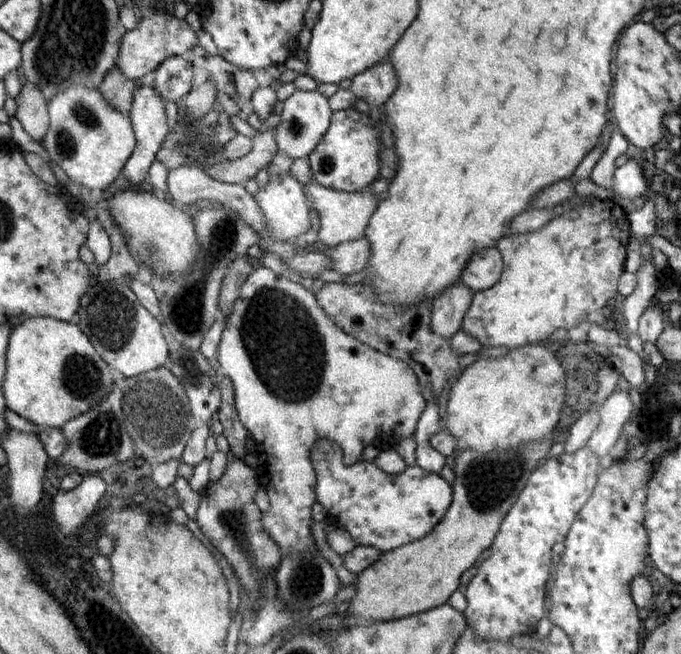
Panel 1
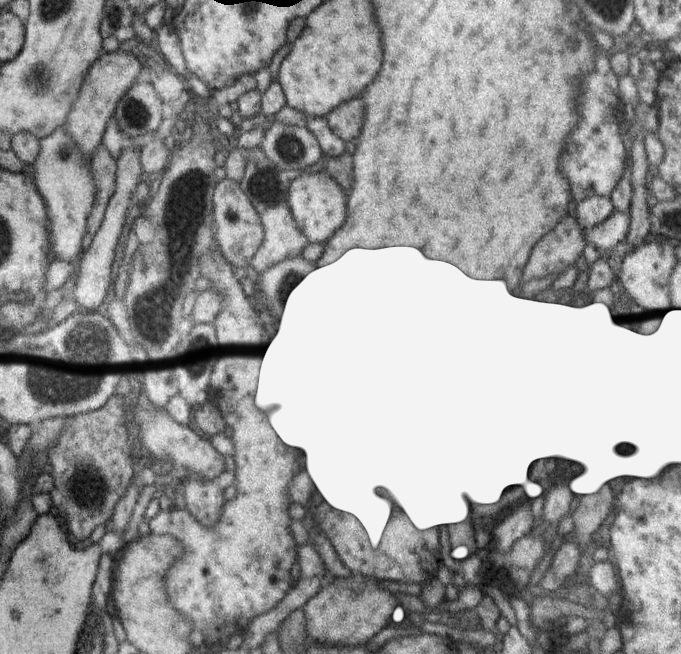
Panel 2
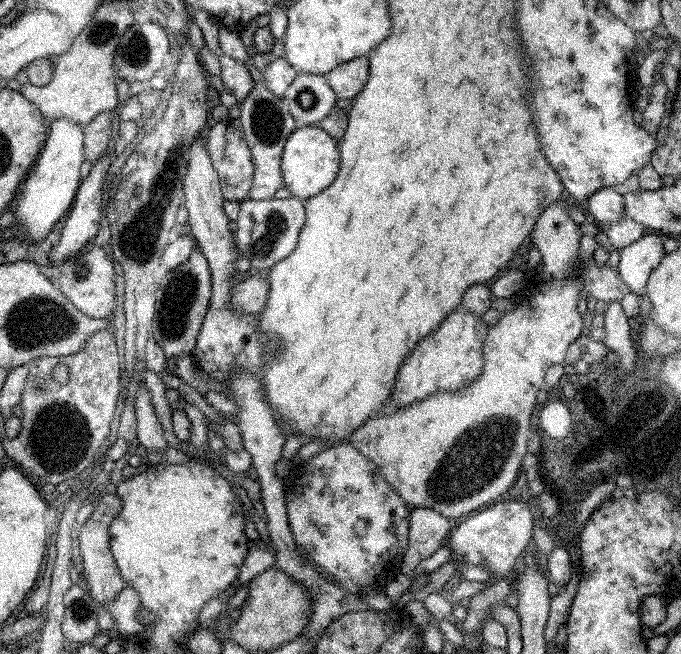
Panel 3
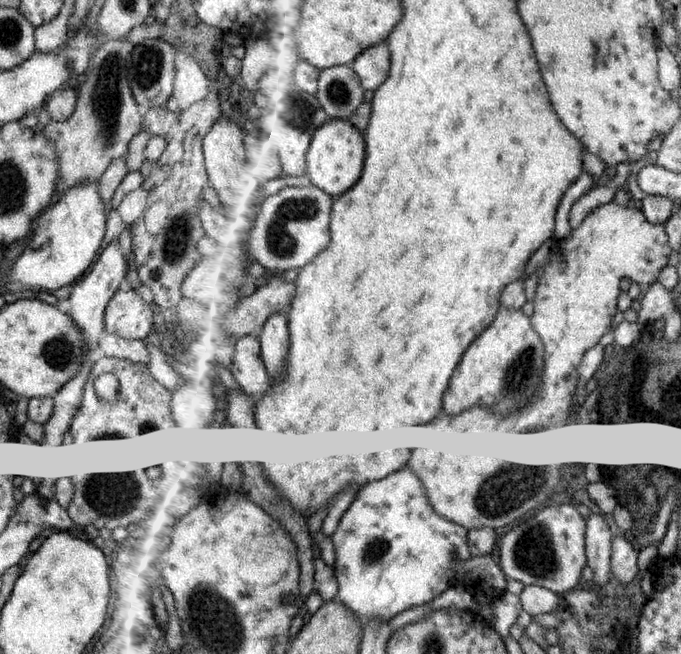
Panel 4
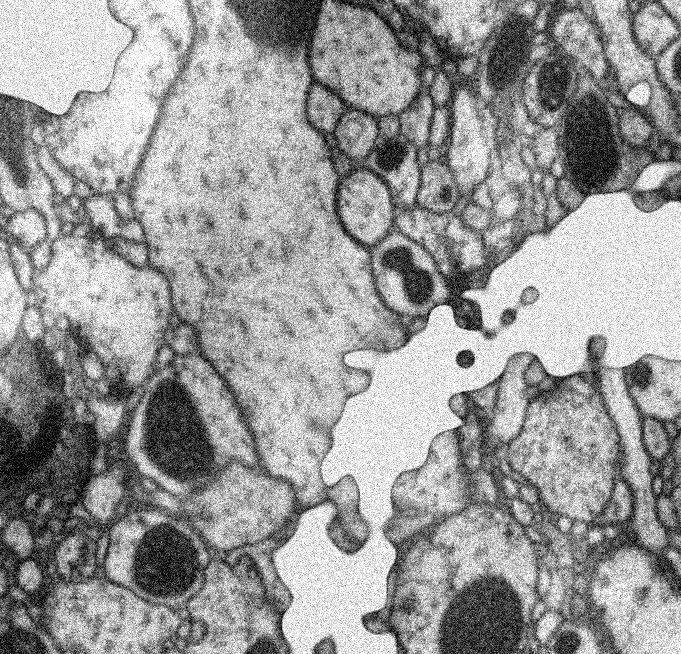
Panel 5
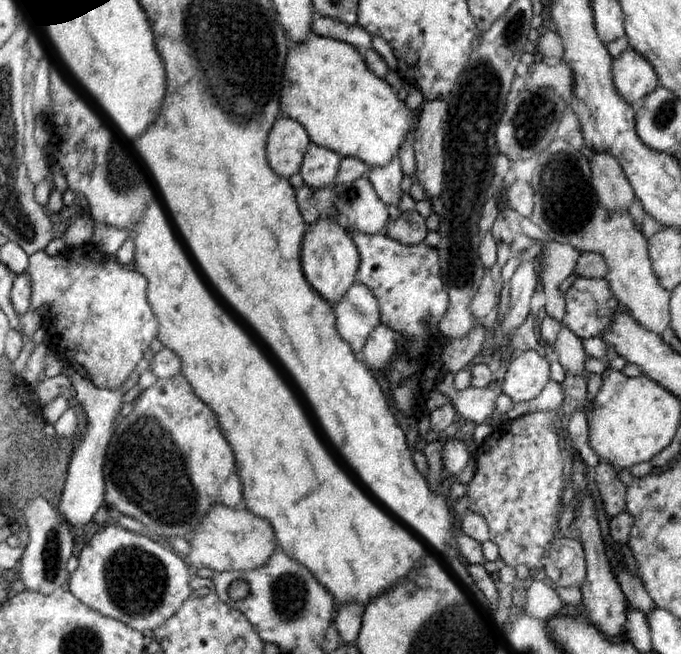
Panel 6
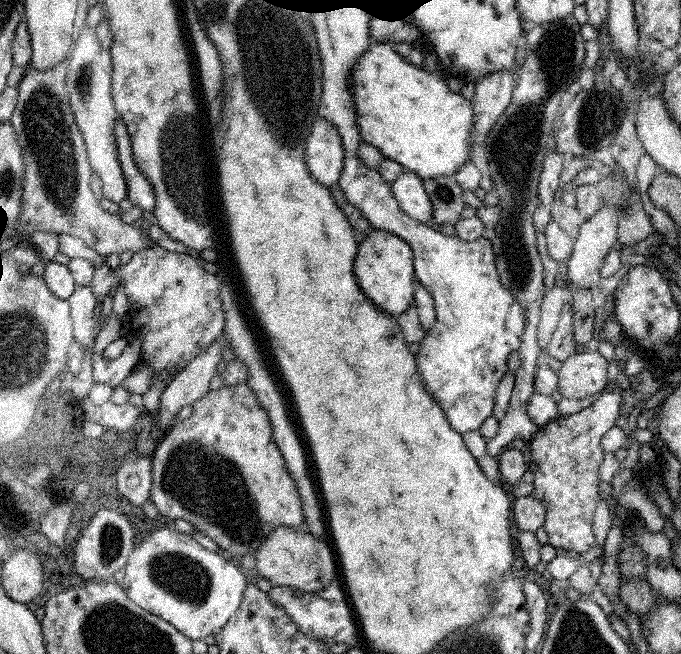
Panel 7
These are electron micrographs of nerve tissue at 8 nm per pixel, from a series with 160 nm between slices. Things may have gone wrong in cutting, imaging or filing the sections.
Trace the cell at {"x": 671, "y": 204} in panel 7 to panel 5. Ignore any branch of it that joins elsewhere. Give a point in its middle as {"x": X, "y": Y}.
{"x": 635, "y": 129}

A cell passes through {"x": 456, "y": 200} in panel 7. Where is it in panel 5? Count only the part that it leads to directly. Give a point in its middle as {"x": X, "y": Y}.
{"x": 415, "y": 122}

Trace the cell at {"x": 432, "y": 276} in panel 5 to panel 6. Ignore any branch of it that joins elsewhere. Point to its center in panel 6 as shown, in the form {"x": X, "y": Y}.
{"x": 356, "y": 311}

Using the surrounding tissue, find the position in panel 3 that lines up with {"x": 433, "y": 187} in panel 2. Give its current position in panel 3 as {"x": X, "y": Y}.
{"x": 435, "y": 150}

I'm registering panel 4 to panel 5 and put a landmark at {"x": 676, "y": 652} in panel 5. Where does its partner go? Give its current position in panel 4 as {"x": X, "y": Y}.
{"x": 17, "y": 651}

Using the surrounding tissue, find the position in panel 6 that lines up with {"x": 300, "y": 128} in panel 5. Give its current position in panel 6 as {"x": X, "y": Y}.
{"x": 264, "y": 165}

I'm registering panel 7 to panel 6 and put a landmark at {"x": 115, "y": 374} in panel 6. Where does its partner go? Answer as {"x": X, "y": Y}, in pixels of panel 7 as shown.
{"x": 178, "y": 378}

